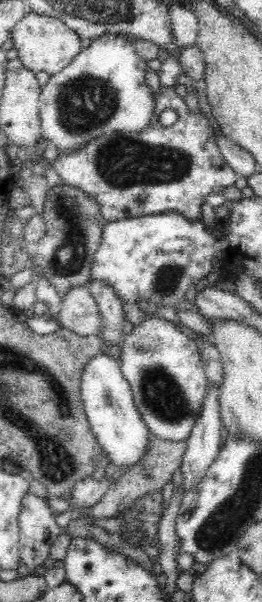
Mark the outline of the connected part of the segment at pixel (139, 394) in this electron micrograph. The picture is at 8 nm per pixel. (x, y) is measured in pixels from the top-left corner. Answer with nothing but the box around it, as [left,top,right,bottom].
[118,315,210,442]

